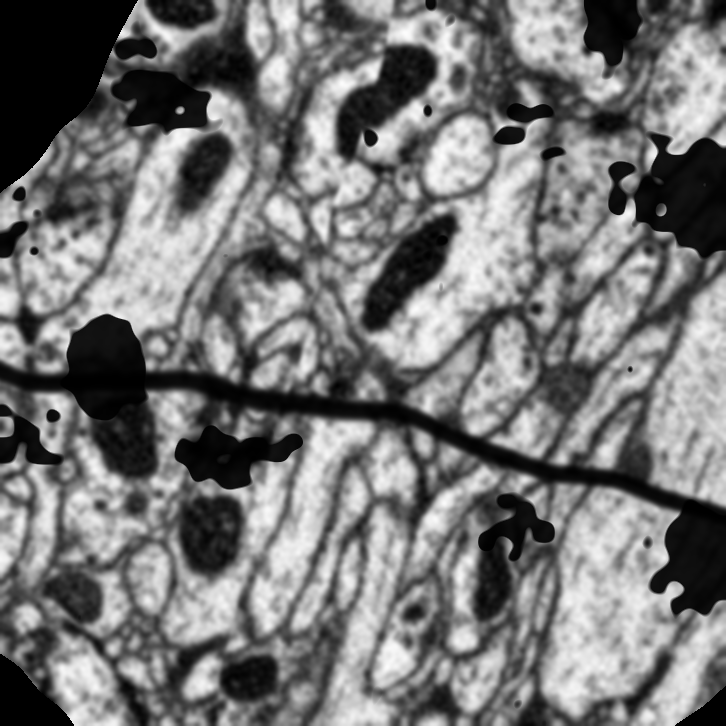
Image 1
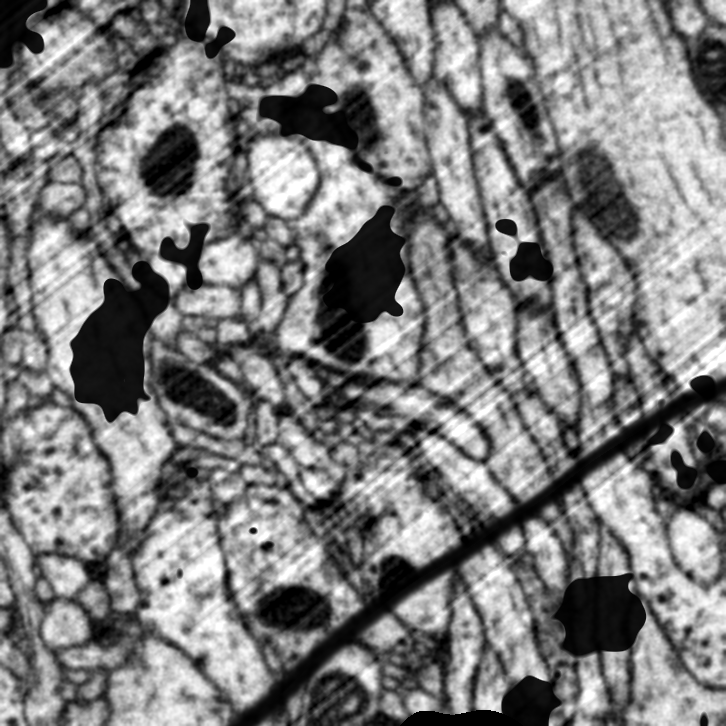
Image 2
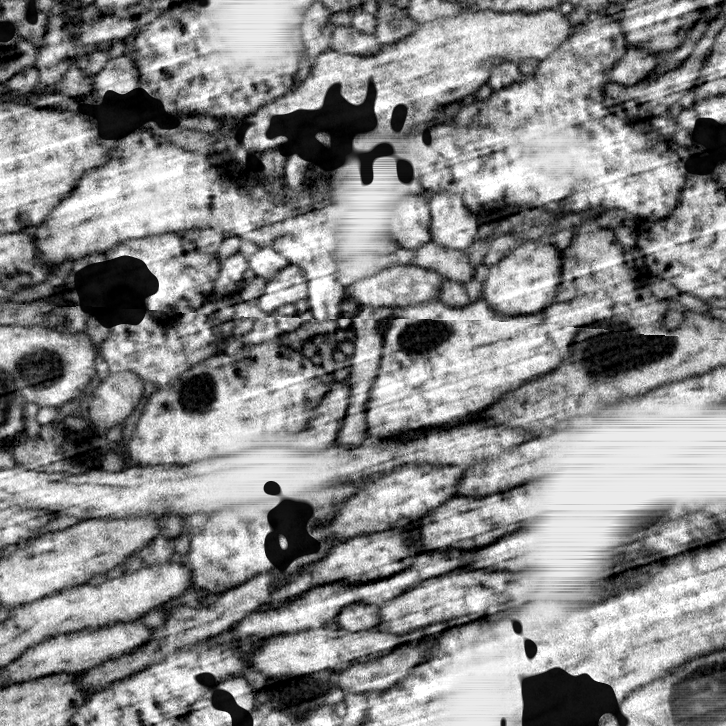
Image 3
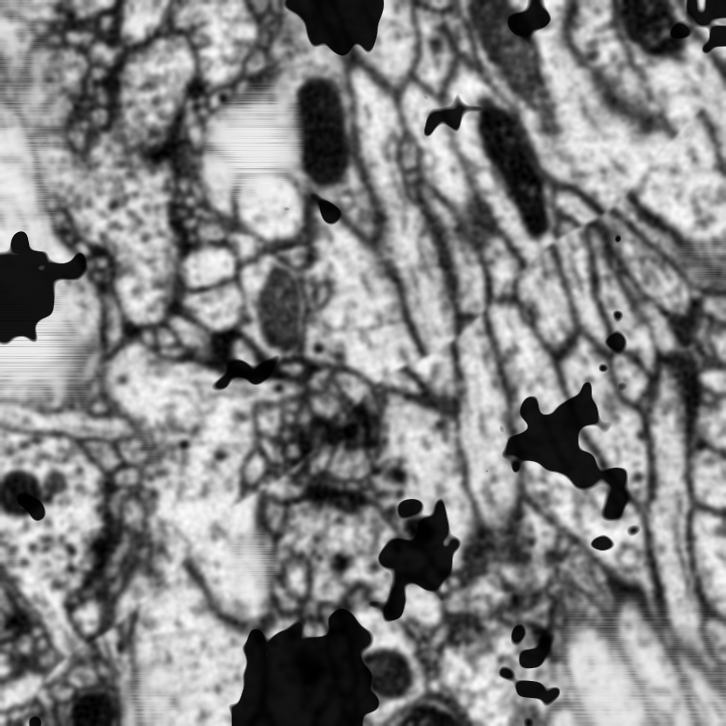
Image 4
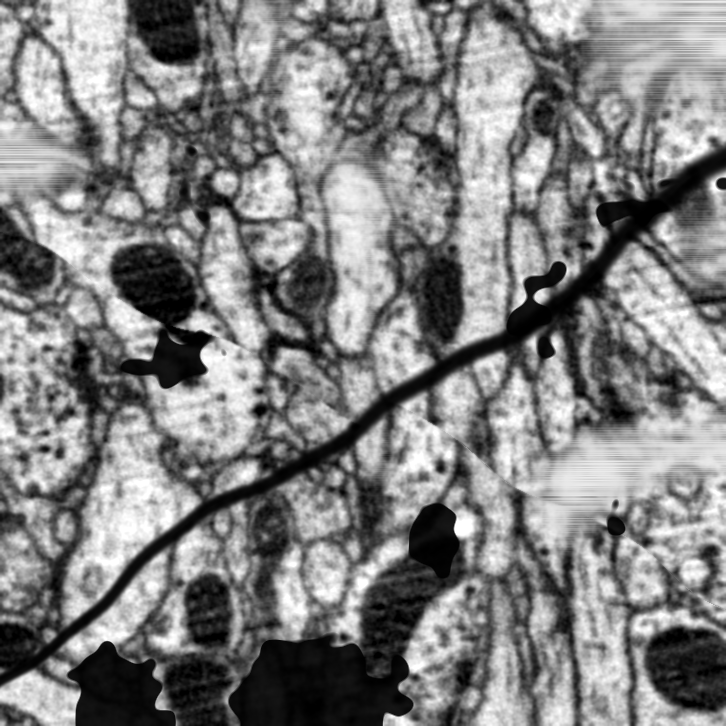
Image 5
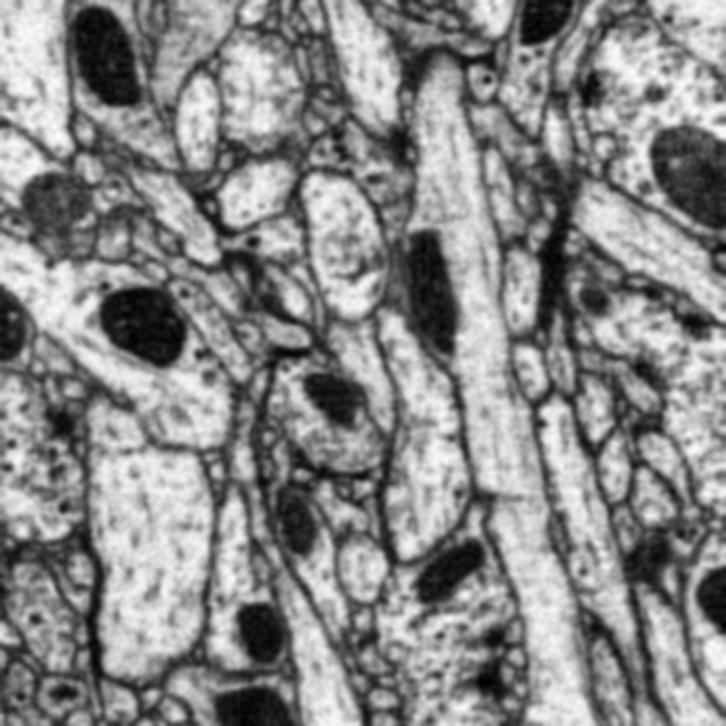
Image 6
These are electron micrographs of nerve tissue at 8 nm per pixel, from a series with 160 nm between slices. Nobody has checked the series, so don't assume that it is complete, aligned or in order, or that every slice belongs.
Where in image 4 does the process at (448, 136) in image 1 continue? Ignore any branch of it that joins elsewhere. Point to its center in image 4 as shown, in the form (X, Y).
(271, 205)

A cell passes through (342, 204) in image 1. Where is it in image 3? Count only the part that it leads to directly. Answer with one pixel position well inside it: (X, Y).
(452, 226)

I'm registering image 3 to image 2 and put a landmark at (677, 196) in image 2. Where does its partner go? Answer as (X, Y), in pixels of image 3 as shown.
(580, 658)

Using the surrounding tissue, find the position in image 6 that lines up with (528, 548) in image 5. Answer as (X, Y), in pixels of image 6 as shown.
(554, 513)

